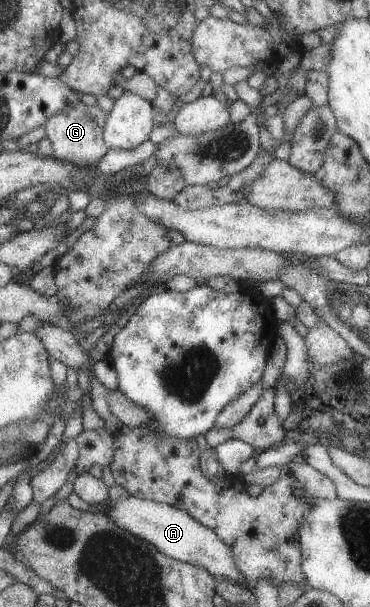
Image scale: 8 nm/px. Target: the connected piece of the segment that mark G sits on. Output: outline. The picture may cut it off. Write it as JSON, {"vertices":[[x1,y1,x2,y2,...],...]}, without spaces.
{"vertices":[[82,103,75,108,67,106,65,110,47,118,42,126,45,128,46,138,51,143,53,158,69,162,79,168,94,168,108,152,102,138,105,122,105,112,99,106,86,106]]}

